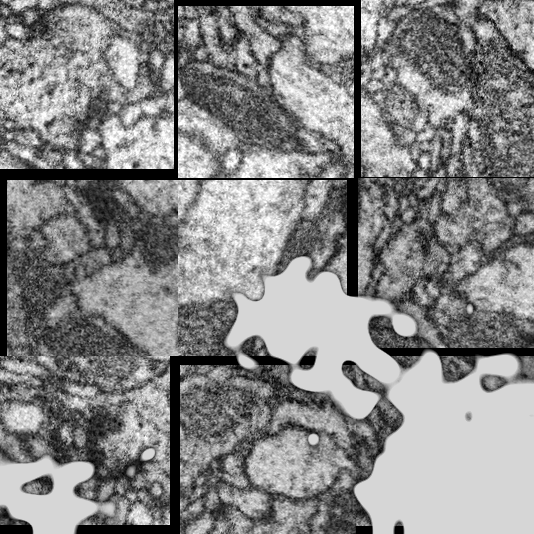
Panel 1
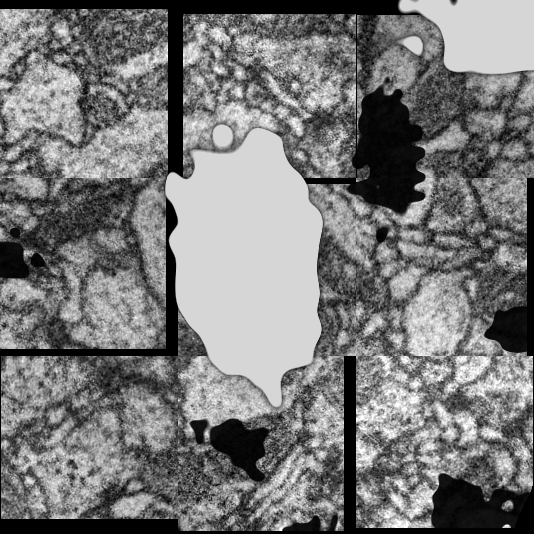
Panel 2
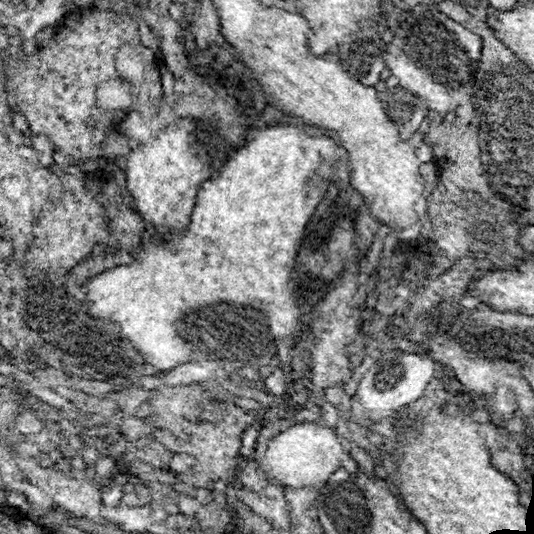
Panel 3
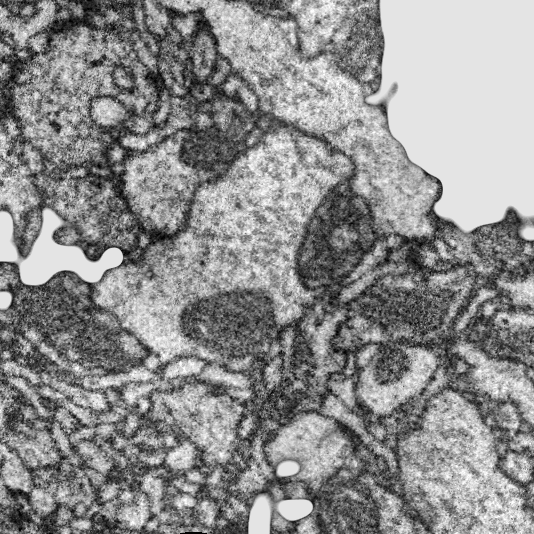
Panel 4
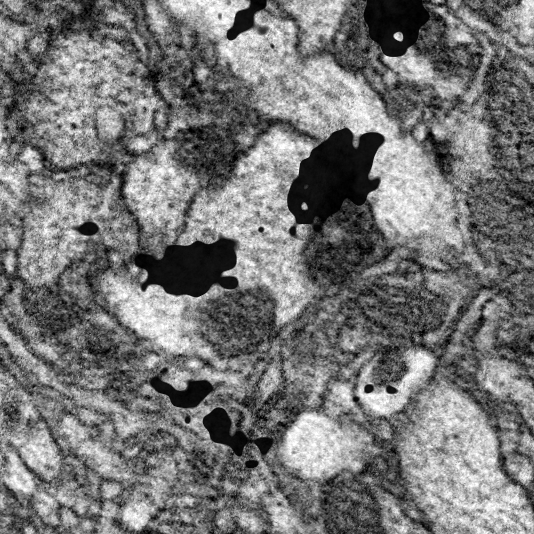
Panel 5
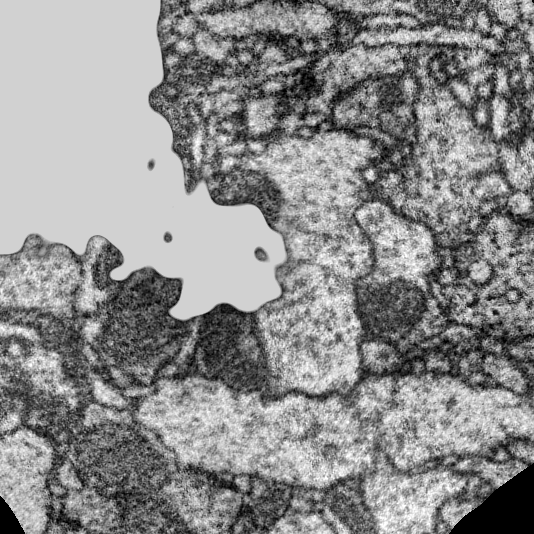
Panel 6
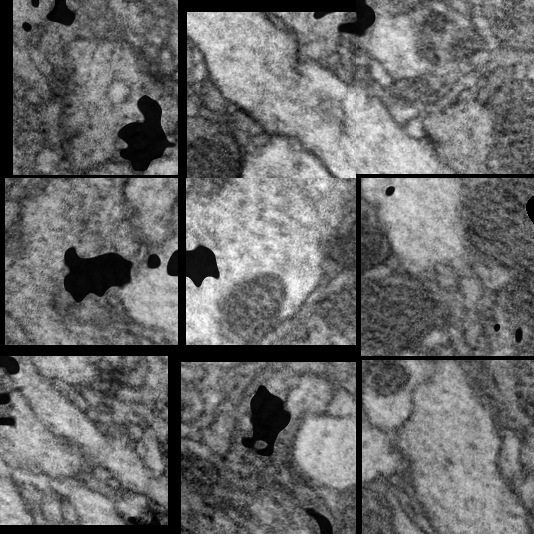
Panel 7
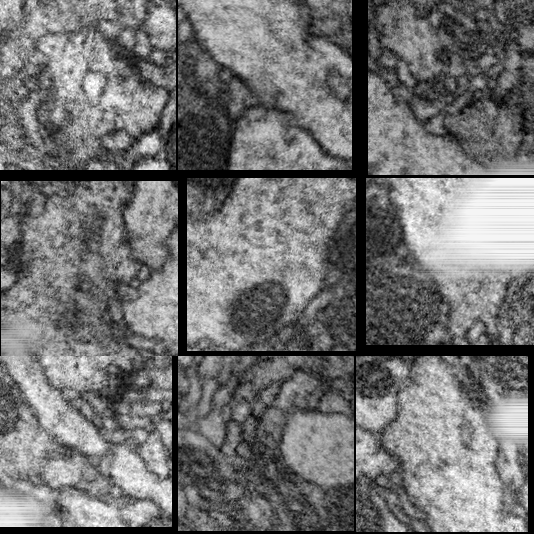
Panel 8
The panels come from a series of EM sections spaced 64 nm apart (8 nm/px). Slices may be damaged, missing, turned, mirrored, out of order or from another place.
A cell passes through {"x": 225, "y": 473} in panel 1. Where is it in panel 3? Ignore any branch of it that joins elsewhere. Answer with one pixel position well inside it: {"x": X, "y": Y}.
{"x": 251, "y": 476}

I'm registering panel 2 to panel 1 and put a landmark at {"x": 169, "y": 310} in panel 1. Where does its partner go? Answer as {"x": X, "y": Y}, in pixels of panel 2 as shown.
{"x": 237, "y": 384}

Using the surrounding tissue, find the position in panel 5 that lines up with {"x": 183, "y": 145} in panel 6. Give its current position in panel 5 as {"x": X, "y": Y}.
{"x": 246, "y": 407}

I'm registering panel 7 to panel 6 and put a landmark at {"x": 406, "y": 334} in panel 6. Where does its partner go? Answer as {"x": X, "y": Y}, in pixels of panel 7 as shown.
{"x": 216, "y": 134}

